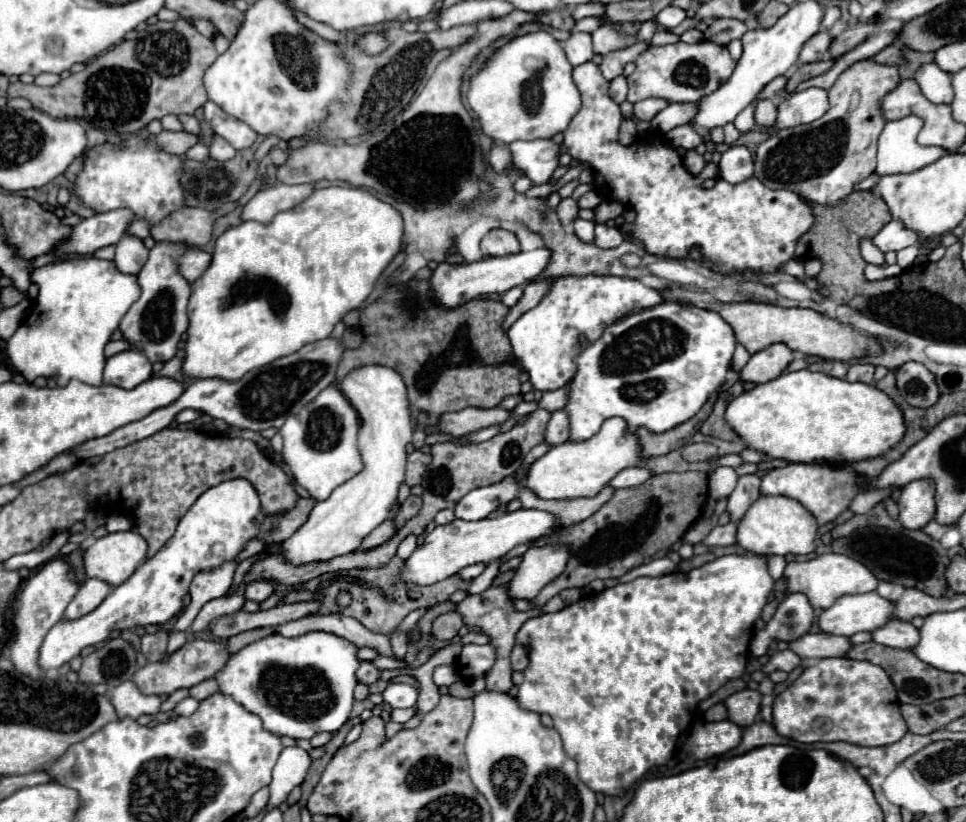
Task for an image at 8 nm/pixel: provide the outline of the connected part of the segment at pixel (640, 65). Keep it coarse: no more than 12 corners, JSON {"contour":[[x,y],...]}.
{"contour":[[649,46],[631,104],[699,102],[735,70],[727,46]]}

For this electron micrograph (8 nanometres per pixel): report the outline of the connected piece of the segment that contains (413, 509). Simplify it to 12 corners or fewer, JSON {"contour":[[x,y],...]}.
{"contour":[[411,496],[395,516],[395,530],[421,510],[421,498]]}

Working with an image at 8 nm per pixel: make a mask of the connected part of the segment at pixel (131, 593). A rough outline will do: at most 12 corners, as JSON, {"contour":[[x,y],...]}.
{"contour":[[243,478],[203,492],[173,538],[93,612],[47,632],[61,668],[113,630],[165,624],[191,578],[235,558],[265,514]]}

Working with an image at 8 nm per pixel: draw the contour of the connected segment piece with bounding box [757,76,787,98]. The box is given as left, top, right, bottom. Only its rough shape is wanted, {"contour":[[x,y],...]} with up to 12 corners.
{"contour":[[785,76],[771,80],[757,98],[775,98],[785,88]]}

